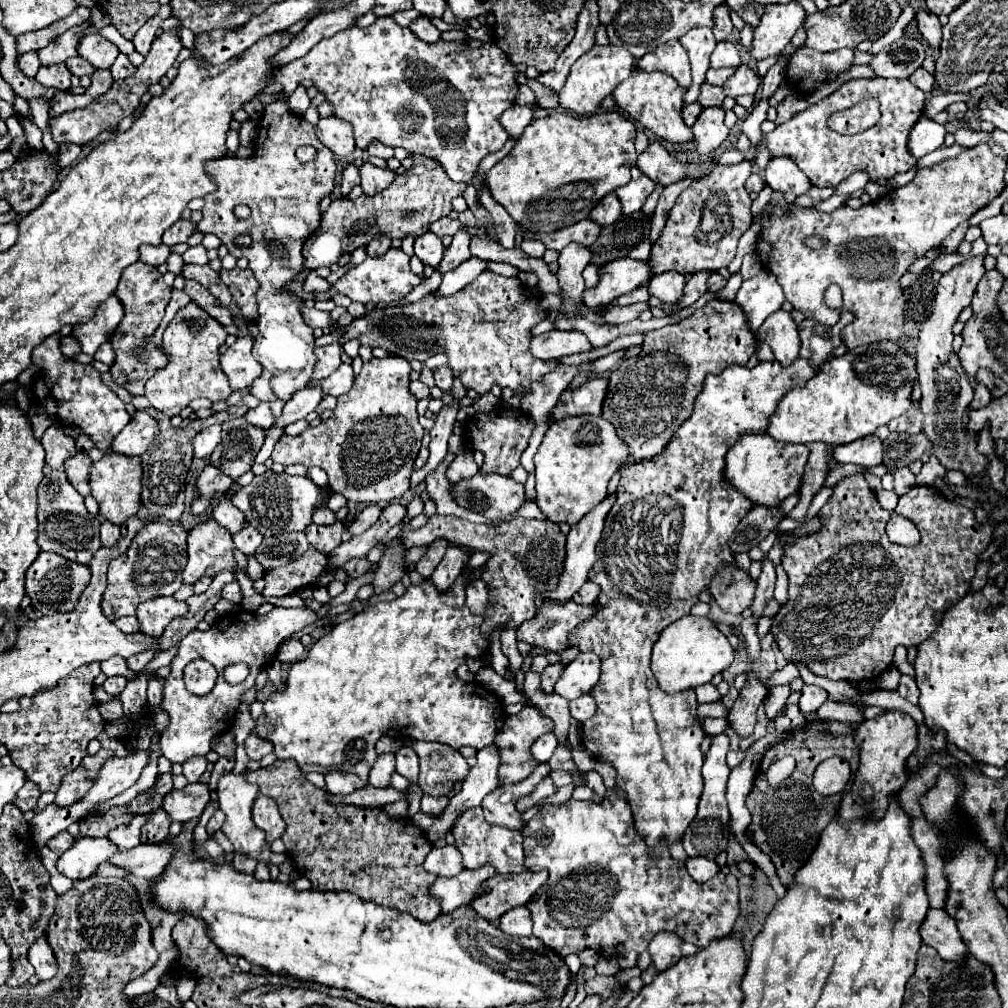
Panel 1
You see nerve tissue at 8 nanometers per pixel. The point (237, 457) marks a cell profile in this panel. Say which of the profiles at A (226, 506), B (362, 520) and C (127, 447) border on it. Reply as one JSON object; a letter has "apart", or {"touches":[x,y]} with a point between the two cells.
{"A":"apart","B":"apart","C":"apart"}

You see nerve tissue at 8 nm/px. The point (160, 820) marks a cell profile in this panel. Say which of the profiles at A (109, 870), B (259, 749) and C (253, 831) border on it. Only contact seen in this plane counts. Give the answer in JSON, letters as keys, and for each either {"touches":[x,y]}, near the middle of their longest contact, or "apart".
{"A":"apart","B":"apart","C":"apart"}

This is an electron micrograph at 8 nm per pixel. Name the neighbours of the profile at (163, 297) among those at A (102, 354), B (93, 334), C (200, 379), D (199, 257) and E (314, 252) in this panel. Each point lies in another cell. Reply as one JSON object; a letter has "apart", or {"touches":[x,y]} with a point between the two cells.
{"A":{"touches":[114,352]},"B":{"touches":[123,311]},"C":{"touches":[157,370]},"D":"apart","E":"apart"}

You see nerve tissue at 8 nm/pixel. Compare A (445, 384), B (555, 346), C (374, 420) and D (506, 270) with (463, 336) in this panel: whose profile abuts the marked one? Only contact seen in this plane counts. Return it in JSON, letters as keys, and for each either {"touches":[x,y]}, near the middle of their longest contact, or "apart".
{"A":{"touches":[451,369]},"B":{"touches":[536,356]},"C":{"touches":[400,356]},"D":{"touches":[501,274]}}

